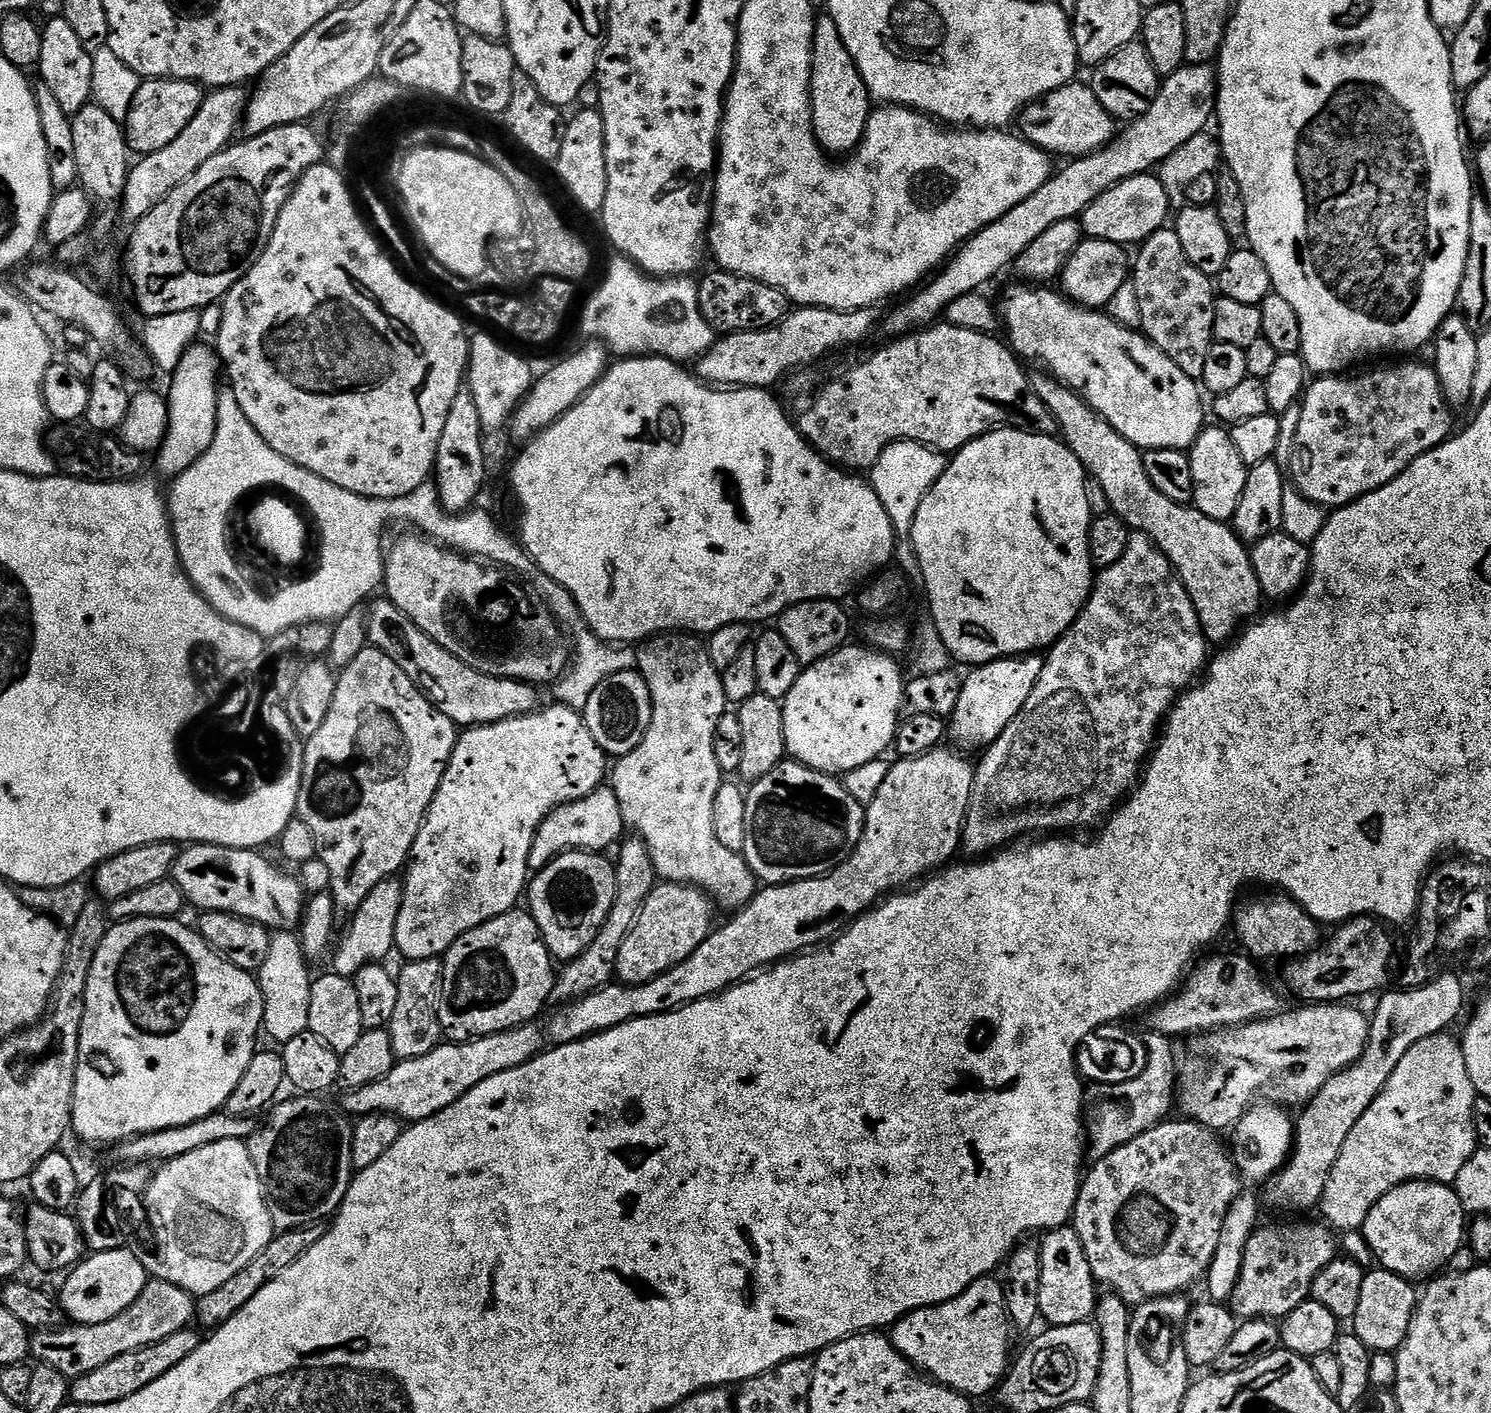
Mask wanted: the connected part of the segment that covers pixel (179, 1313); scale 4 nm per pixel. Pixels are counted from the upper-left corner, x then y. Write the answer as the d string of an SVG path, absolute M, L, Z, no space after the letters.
M149 1279L142 1294L138 1294L138 1302L122 1310L118 1318L110 1318L110 1322L69 1323L67 1326L36 1332L32 1337L31 1359L46 1366L54 1366L54 1370L69 1378L90 1374L90 1370L106 1366L106 1362L111 1362L113 1358L130 1354L130 1350L154 1346L154 1342L162 1342L162 1338L170 1338L170 1334L178 1334L189 1327L196 1320L197 1303L197 1297L182 1290L182 1286L174 1286L174 1282L165 1280Z

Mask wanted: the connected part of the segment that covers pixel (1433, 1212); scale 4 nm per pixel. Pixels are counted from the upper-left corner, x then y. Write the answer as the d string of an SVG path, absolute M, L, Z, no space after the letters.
M1411 1180L1402 1186L1394 1186L1390 1194L1386 1194L1370 1210L1362 1233L1369 1244L1375 1263L1385 1272L1393 1272L1413 1282L1432 1278L1441 1270L1447 1269L1450 1258L1454 1258L1454 1250L1466 1244L1466 1213L1458 1198L1455 1187L1439 1184L1433 1180Z

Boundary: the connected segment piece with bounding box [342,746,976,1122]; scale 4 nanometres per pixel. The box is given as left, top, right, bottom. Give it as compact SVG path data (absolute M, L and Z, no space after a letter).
M948 746L935 748L934 751L921 756L906 756L897 759L895 761L897 764L893 763L888 769L886 782L882 782L878 794L874 794L874 802L866 805L864 829L858 846L834 871L826 873L825 876L815 876L809 880L795 880L789 884L761 887L757 891L756 897L745 908L729 915L732 917L721 928L719 925L715 930L709 932L708 937L702 942L702 946L698 946L698 950L694 950L694 954L690 954L690 958L686 958L686 962L658 974L658 978L645 984L622 984L619 982L605 984L603 988L597 988L589 996L581 996L579 1000L557 1007L552 1021L548 1024L548 1032L540 1025L540 1022L533 1022L521 1024L519 1028L511 1028L498 1034L480 1036L477 1040L442 1042L433 1052L422 1058L399 1061L390 1070L390 1074L386 1074L386 1078L382 1078L370 1086L345 1091L343 1093L345 1095L344 1104L342 1103L343 1111L352 1118L369 1116L375 1112L387 1112L388 1115L399 1118L401 1122L425 1120L446 1110L446 1106L458 1102L458 1098L462 1098L462 1094L466 1094L470 1090L474 1090L474 1086L478 1086L478 1082L486 1082L486 1078L490 1078L494 1074L517 1068L525 1064L527 1060L533 1060L539 1056L549 1047L548 1036L552 1039L553 1045L569 1044L575 1040L584 1040L588 1036L595 1036L597 1032L605 1032L631 1020L674 1012L686 1004L693 1004L699 1000L717 996L719 992L741 984L753 974L767 970L772 965L780 963L781 960L803 954L831 941L833 937L844 931L849 922L858 916L863 916L881 898L887 897L897 890L907 889L913 882L943 869L953 859L951 856L956 851L958 853L961 851L964 819L968 813L970 794L976 777L973 761L970 762L967 759L971 760L967 755Z

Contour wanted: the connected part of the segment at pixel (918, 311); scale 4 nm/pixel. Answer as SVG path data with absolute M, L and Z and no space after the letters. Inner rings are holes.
M1185 64L1174 74L1163 77L1158 94L1154 102L1150 102L1150 110L1146 114L1131 121L1125 132L1123 129L1098 151L1069 159L1065 168L1057 167L1051 178L1034 190L1026 202L1018 202L1014 210L1002 214L1002 218L990 222L981 232L965 240L943 268L915 293L917 296L913 300L906 301L901 308L883 317L882 328L889 332L889 337L899 338L921 326L931 325L939 317L936 315L948 309L954 298L980 292L983 284L990 283L1003 268L1011 269L1026 246L1046 234L1050 226L1079 218L1086 206L1090 206L1094 198L1106 194L1110 186L1118 186L1118 182L1126 178L1151 173L1162 161L1170 158L1182 142L1190 142L1190 138L1205 131L1209 127L1207 124L1213 123L1215 110L1216 70L1212 64Z

